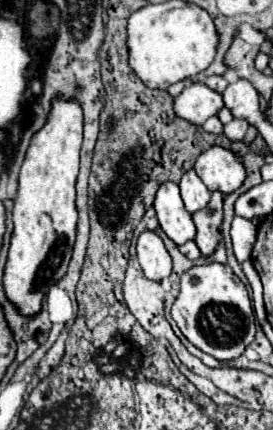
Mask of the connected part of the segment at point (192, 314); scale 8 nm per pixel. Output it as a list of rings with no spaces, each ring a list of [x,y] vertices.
[[[218,262],[184,272],[180,294],[172,304],[172,320],[196,348],[220,362],[238,358],[256,334],[256,318],[246,286],[230,266]]]

